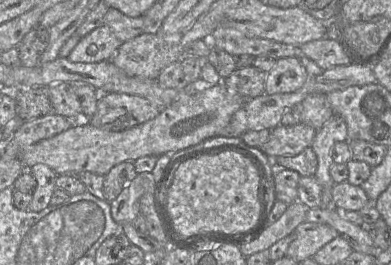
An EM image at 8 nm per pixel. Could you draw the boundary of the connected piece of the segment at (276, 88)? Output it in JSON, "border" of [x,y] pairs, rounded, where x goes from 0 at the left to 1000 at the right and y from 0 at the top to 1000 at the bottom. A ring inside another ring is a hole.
{"border":[[[762,219],[706,223],[703,249],[680,279],[678,351],[747,351],[767,340],[785,306],[785,268]]]}

